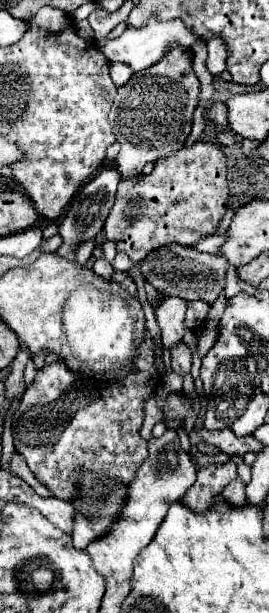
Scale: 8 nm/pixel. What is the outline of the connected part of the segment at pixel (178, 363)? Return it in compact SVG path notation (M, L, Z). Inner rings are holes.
M179 343L175 349L171 349L171 369L179 373L181 377L189 375L191 371L191 349L185 343Z

